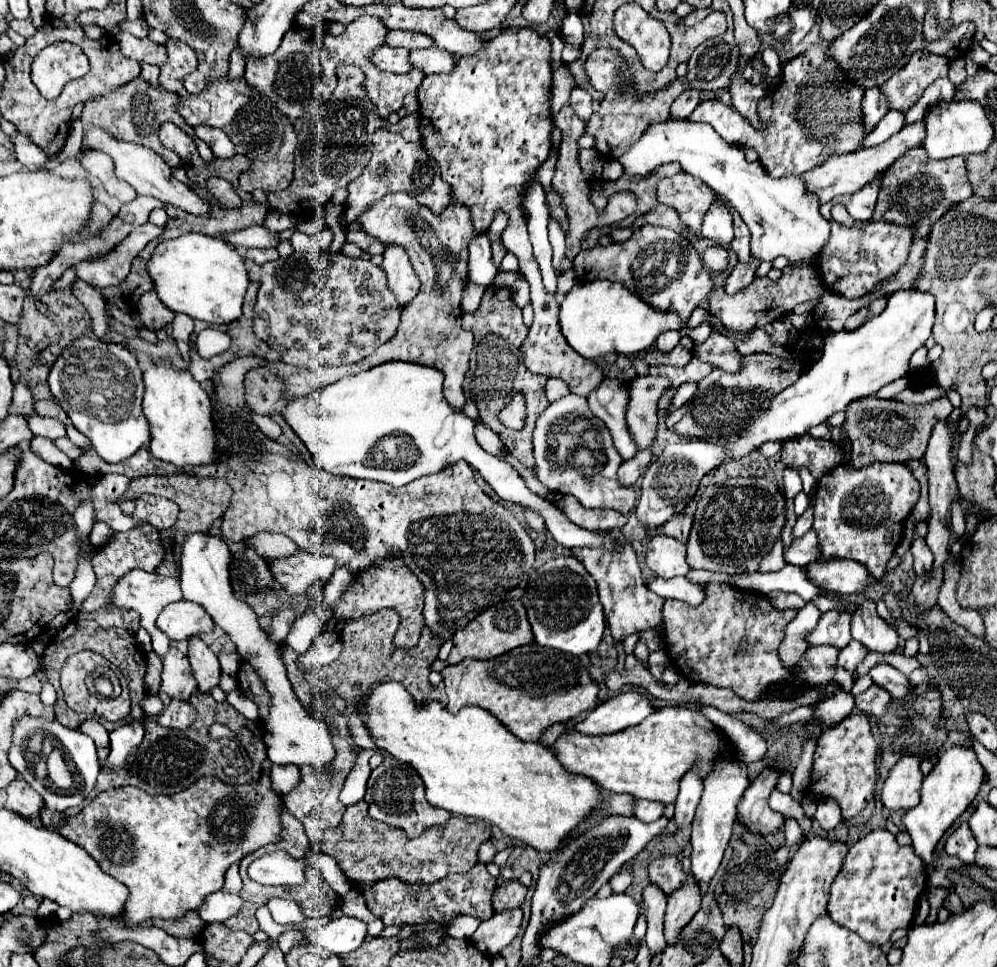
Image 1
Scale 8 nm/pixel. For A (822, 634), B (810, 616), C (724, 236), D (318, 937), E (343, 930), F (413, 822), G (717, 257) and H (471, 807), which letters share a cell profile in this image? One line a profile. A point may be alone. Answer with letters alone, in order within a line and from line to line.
A
B
C
D E
F
G
H

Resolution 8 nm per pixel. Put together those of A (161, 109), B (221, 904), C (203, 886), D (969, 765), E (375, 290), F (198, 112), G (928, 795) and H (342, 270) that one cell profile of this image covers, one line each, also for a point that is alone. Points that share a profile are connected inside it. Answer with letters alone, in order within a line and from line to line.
A
B
C
D G
E H
F

